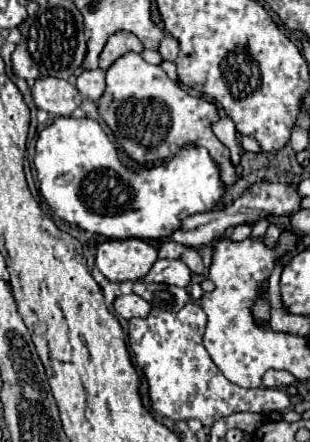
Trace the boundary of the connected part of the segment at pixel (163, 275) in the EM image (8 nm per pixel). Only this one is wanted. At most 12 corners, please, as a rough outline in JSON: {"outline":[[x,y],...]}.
{"outline":[[157,259],[143,281],[187,287],[179,259]]}

